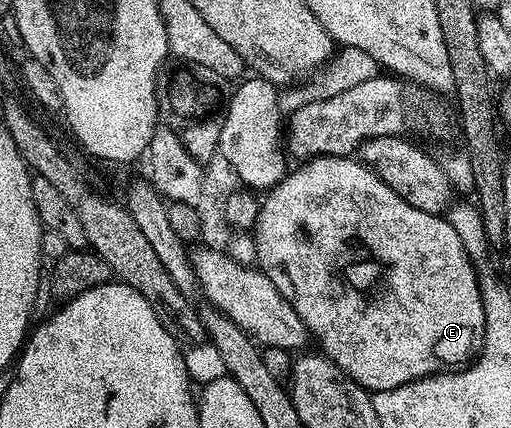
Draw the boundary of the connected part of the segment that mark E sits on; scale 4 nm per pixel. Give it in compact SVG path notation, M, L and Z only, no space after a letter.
M355 156L313 157L301 165L304 166L293 173L291 170L267 192L265 197L268 198L260 201L260 214L254 230L258 247L256 265L266 275L266 279L278 287L281 295L290 298L309 334L320 344L319 352L332 361L349 380L372 393L390 391L394 387L417 381L420 377L445 372L446 367L460 367L471 362L484 347L484 300L480 294L478 270L468 258L466 247L462 247L462 239L458 239L458 231L454 231L447 216L410 207L406 199L386 187L381 177L365 167Z

